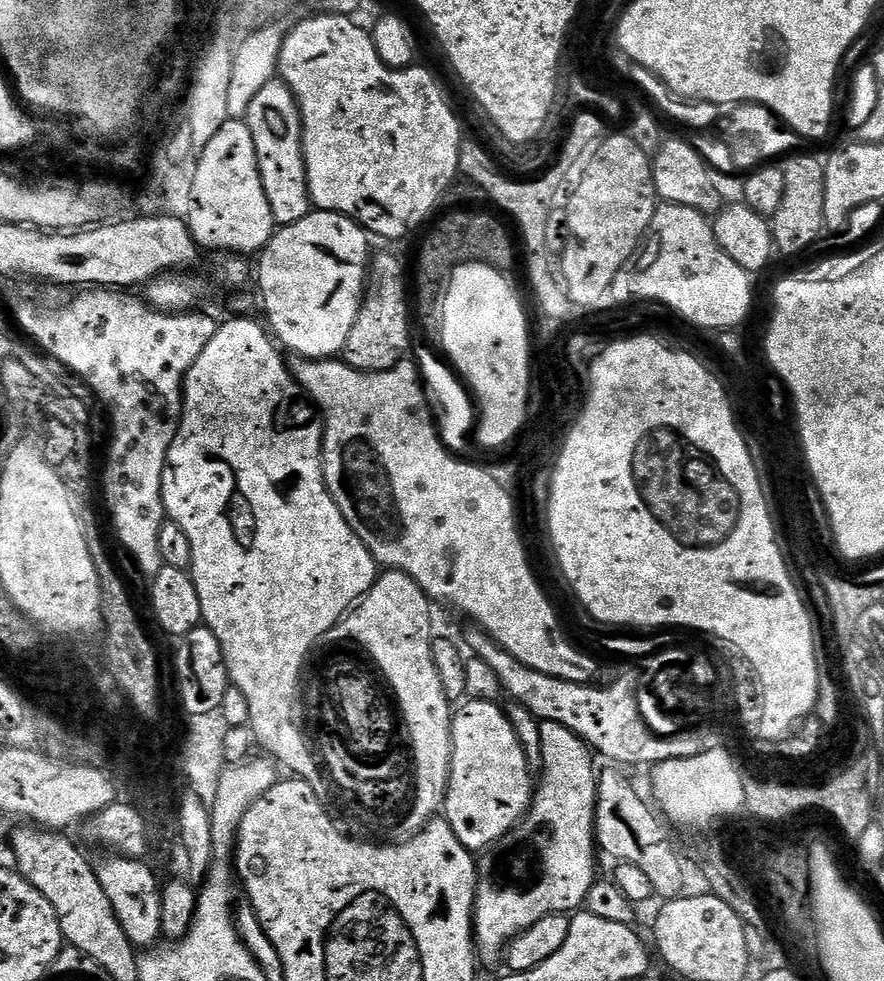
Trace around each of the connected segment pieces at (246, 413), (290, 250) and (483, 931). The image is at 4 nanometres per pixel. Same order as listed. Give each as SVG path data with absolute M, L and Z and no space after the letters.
M252 318L232 319L236 320L228 320L217 327L214 338L210 338L206 350L198 354L198 362L194 362L184 380L184 413L180 415L180 428L176 431L176 437L168 451L168 464L164 468L162 478L164 510L167 519L182 526L182 530L186 530L186 538L190 538L192 551L190 575L198 590L198 598L202 602L202 624L203 627L210 629L222 646L231 687L242 690L242 694L246 694L246 702L250 702L248 722L255 743L257 745L260 743L269 752L265 753L281 769L289 768L292 771L289 773L293 777L315 785L318 760L314 755L313 745L310 740L308 742L306 738L308 736L302 731L301 721L296 721L296 687L300 684L300 667L303 666L304 659L305 662L309 659L318 638L344 619L354 605L369 592L372 583L376 581L378 565L370 550L366 550L366 546L358 538L358 534L354 534L342 510L338 510L334 498L328 492L328 487L324 485L322 428L318 423L318 412L306 399L304 389L292 377L292 369L286 360L284 364L277 341L261 321L260 325L256 320L248 320Z
M312 210L298 222L283 225L259 253L260 296L264 299L264 312L268 315L266 324L285 349L288 347L296 352L292 354L310 360L327 360L343 353L346 338L350 338L350 330L354 330L354 322L364 301L370 267L368 240L369 233L349 216L340 212Z
M543 721L540 724L540 732L544 774L535 785L528 811L512 831L492 845L490 851L481 855L478 860L472 931L481 965L496 964L499 960L501 963L508 941L534 926L534 922L559 912L575 913L583 905L590 886L598 879L598 848L594 843L598 772L597 769L592 769L594 753L584 741L558 722Z

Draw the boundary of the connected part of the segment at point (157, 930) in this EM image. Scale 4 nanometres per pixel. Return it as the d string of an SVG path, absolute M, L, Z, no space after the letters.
M117 855L116 860L104 860L95 865L98 882L102 882L102 890L106 890L106 898L110 898L110 906L114 906L114 914L130 942L137 949L148 950L161 939L162 906L160 905L161 885L156 884L156 876L140 858L129 858Z

